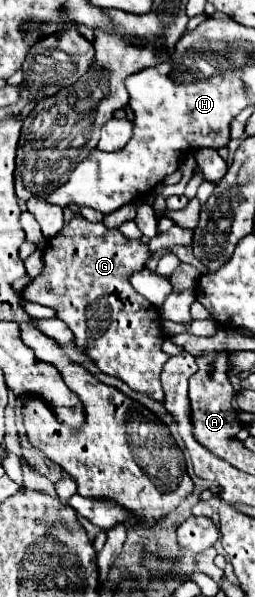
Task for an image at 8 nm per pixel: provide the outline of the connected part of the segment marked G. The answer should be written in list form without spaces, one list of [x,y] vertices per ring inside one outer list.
[[[74,213],[70,221],[64,221],[58,235],[48,239],[44,269],[24,289],[22,297],[56,309],[58,319],[72,329],[76,347],[84,349],[100,371],[116,375],[134,391],[162,401],[160,371],[170,355],[160,349],[164,341],[160,315],[130,285],[130,275],[142,271],[148,257],[150,251],[140,239],[126,239],[118,229],[108,229],[102,221],[90,223],[80,213]]]

